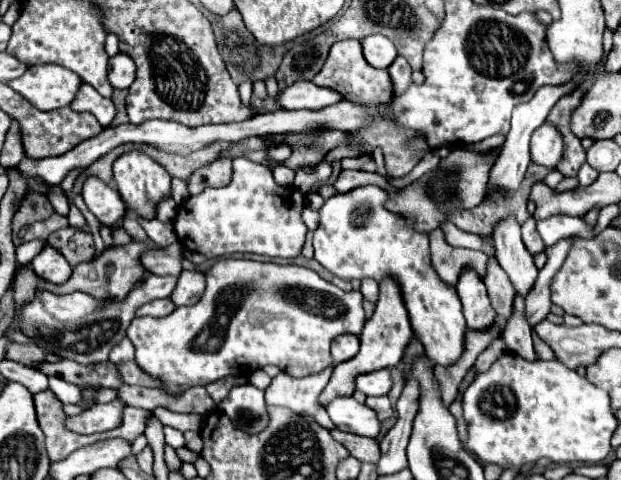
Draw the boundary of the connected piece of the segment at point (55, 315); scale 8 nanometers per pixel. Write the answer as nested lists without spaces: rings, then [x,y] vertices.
[[[149,275],[143,287],[131,289],[125,301],[99,301],[89,293],[69,293],[69,295],[53,295],[39,293],[31,303],[27,303],[21,311],[21,331],[33,339],[37,347],[43,351],[57,353],[63,359],[73,359],[81,365],[101,363],[109,359],[109,351],[125,337],[129,323],[133,321],[137,309],[153,299],[169,297],[177,285],[177,277],[159,277]]]

